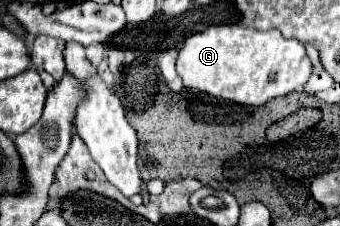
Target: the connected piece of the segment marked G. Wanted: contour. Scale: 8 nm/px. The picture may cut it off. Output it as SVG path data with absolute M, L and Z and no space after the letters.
M218 24L210 26L204 32L192 34L186 38L180 56L178 56L178 72L184 78L184 84L196 88L200 92L216 94L222 100L230 100L244 106L262 106L264 102L286 96L290 92L298 92L312 74L312 62L304 52L304 44L298 40L288 40L276 30L258 30L242 24Z

